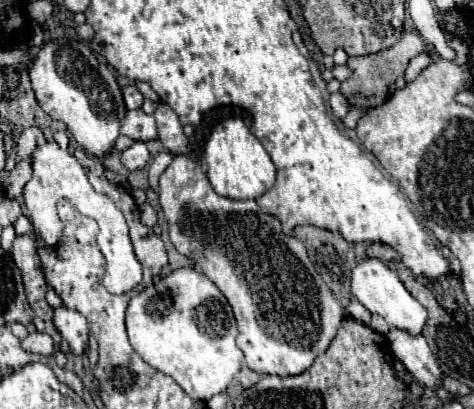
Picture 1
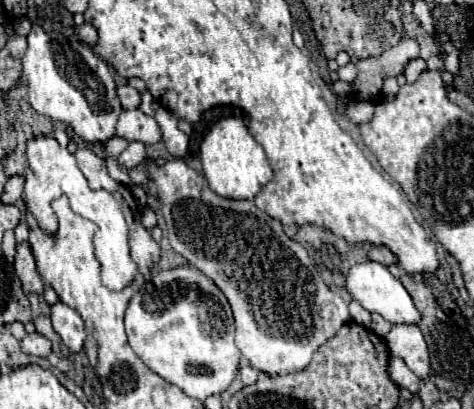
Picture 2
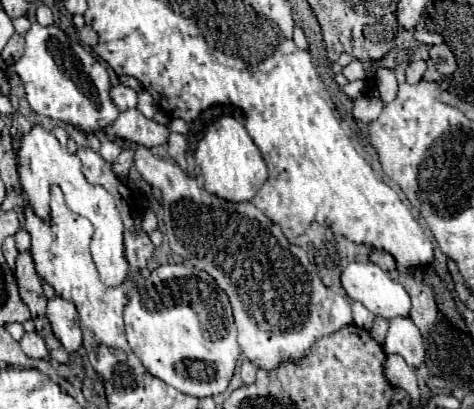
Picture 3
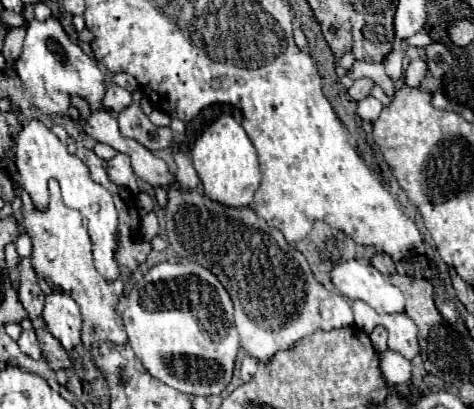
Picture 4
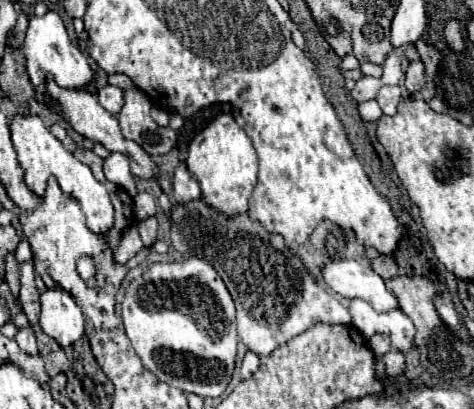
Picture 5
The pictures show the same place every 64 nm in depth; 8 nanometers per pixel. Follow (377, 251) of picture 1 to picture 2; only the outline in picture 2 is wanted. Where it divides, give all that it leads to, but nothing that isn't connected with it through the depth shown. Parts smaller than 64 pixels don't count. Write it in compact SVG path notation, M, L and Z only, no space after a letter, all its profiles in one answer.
M374 246L374 248L368 252L368 258L374 260L374 262L380 262L380 264L384 264L384 266L392 266L392 264L398 262L396 256L394 256L388 248L384 248L384 246Z

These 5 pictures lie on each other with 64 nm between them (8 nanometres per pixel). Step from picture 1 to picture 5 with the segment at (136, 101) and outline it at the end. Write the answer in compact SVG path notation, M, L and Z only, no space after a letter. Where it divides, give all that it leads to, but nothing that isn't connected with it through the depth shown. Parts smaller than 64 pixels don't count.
M108 84L108 86L100 88L96 96L98 96L98 102L104 110L108 110L110 114L120 112L120 108L122 108L122 88Z

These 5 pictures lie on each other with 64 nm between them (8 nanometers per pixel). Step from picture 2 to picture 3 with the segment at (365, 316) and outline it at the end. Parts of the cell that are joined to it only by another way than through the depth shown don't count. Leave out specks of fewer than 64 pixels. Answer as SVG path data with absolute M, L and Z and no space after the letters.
M352 302L352 314L354 314L354 324L364 328L364 330L370 330L372 324L374 324L374 314L360 302Z

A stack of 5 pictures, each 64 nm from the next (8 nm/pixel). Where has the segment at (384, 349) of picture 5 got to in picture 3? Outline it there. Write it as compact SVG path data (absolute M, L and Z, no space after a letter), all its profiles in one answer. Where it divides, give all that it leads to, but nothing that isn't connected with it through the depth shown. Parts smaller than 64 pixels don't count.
M376 318L376 320L374 320L374 326L372 326L372 330L370 330L370 334L372 334L372 338L374 338L380 346L384 346L386 332L388 332L388 322L386 322L384 318Z

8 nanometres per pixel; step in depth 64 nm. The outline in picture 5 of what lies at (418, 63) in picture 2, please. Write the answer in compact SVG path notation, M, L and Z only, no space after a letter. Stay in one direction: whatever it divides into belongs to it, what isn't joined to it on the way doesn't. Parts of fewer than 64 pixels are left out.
M420 60L410 62L408 70L406 70L406 90L410 94L416 94L418 90L424 88L424 64Z

